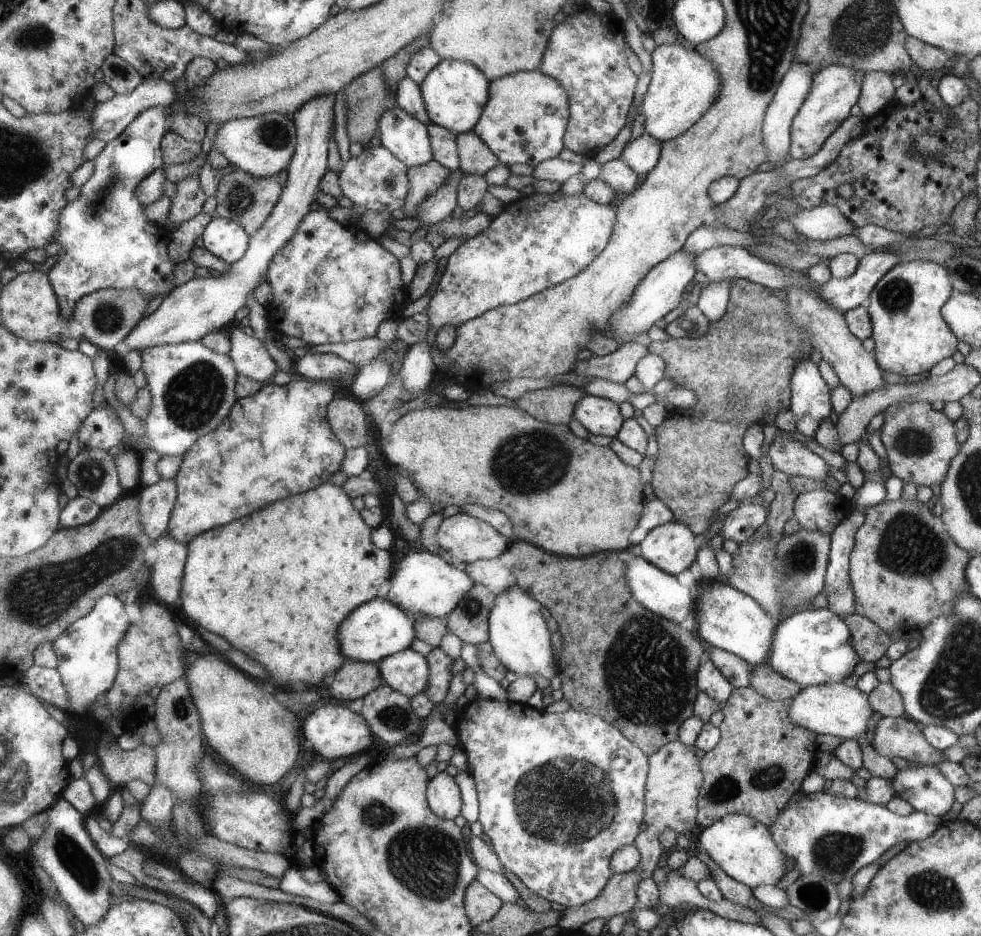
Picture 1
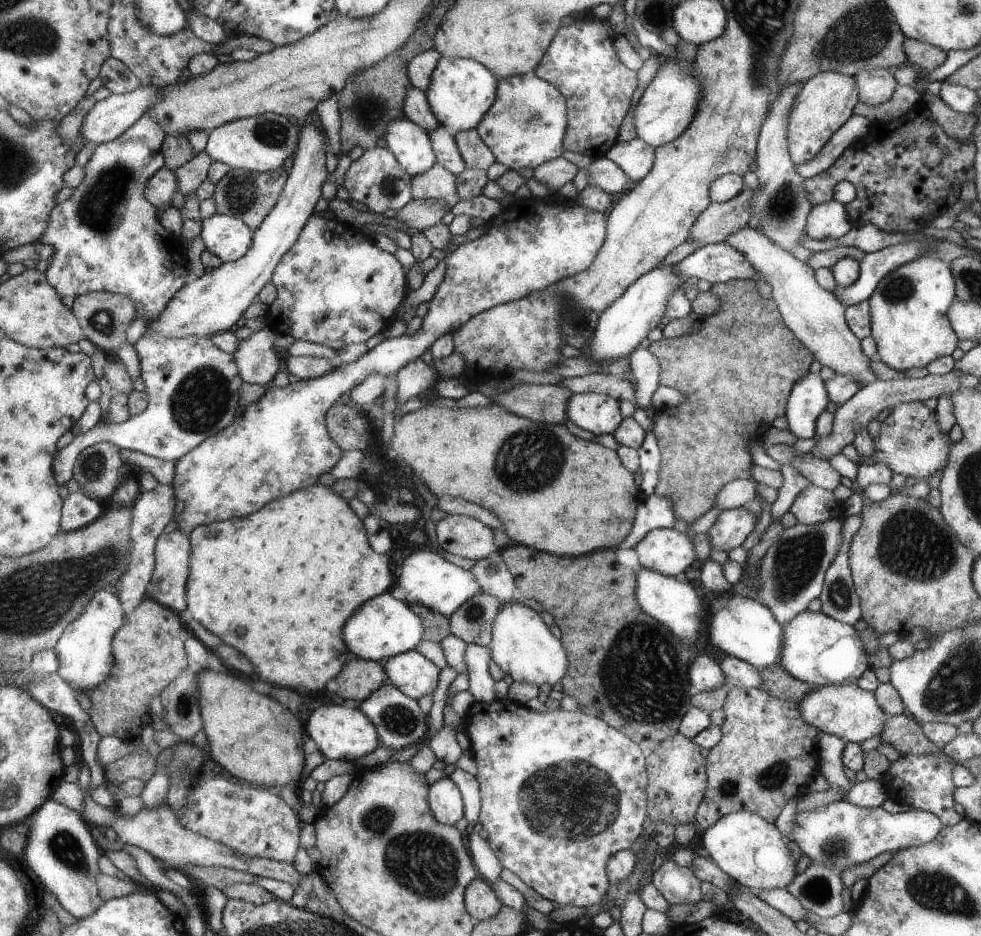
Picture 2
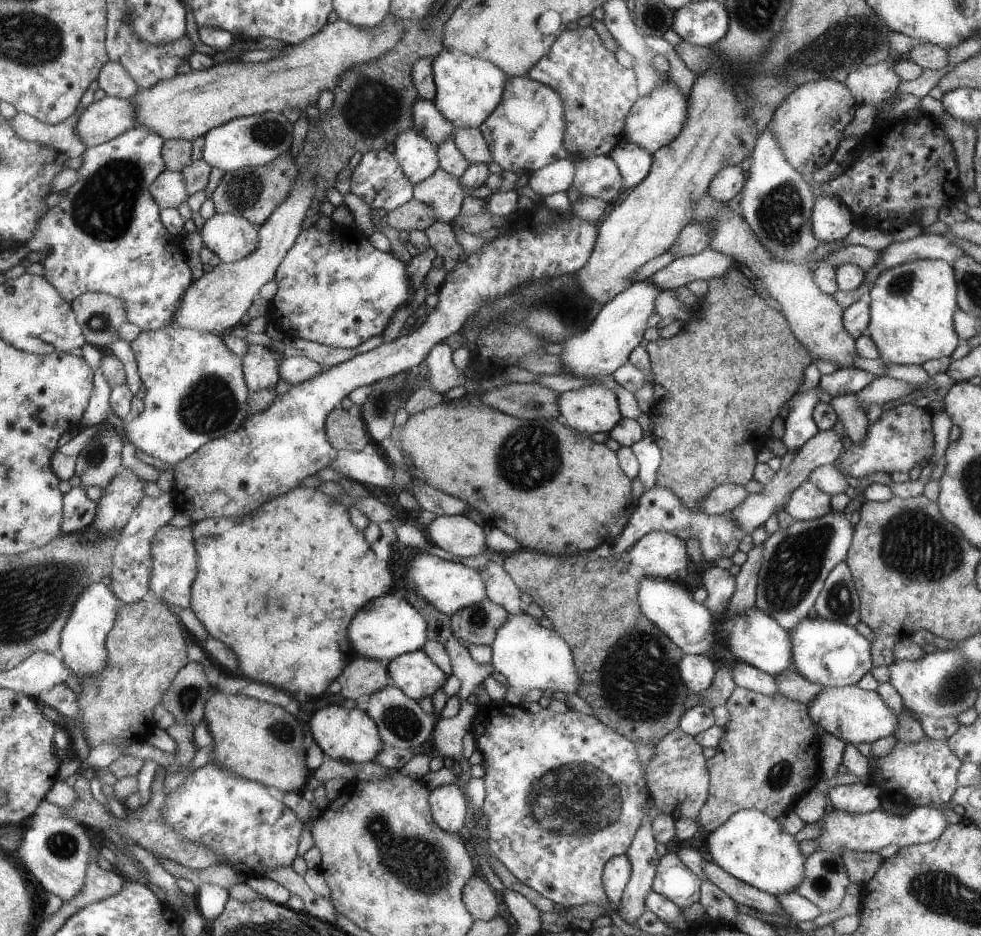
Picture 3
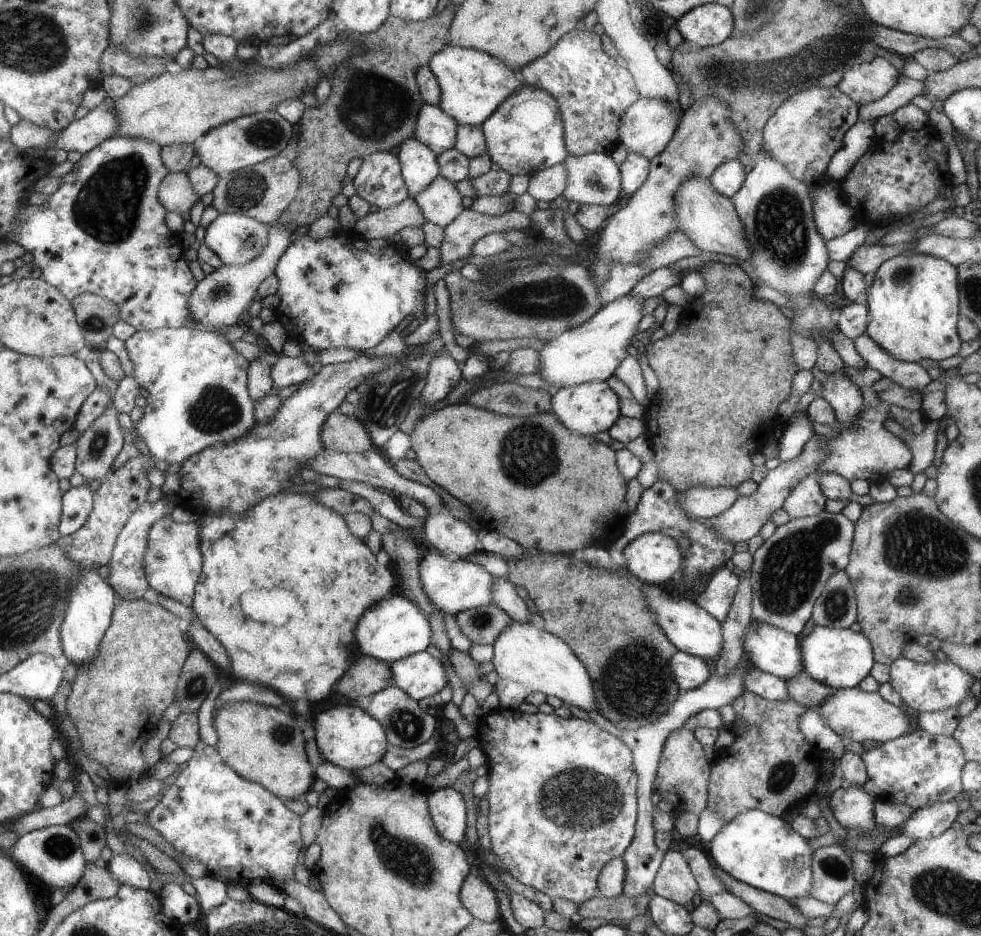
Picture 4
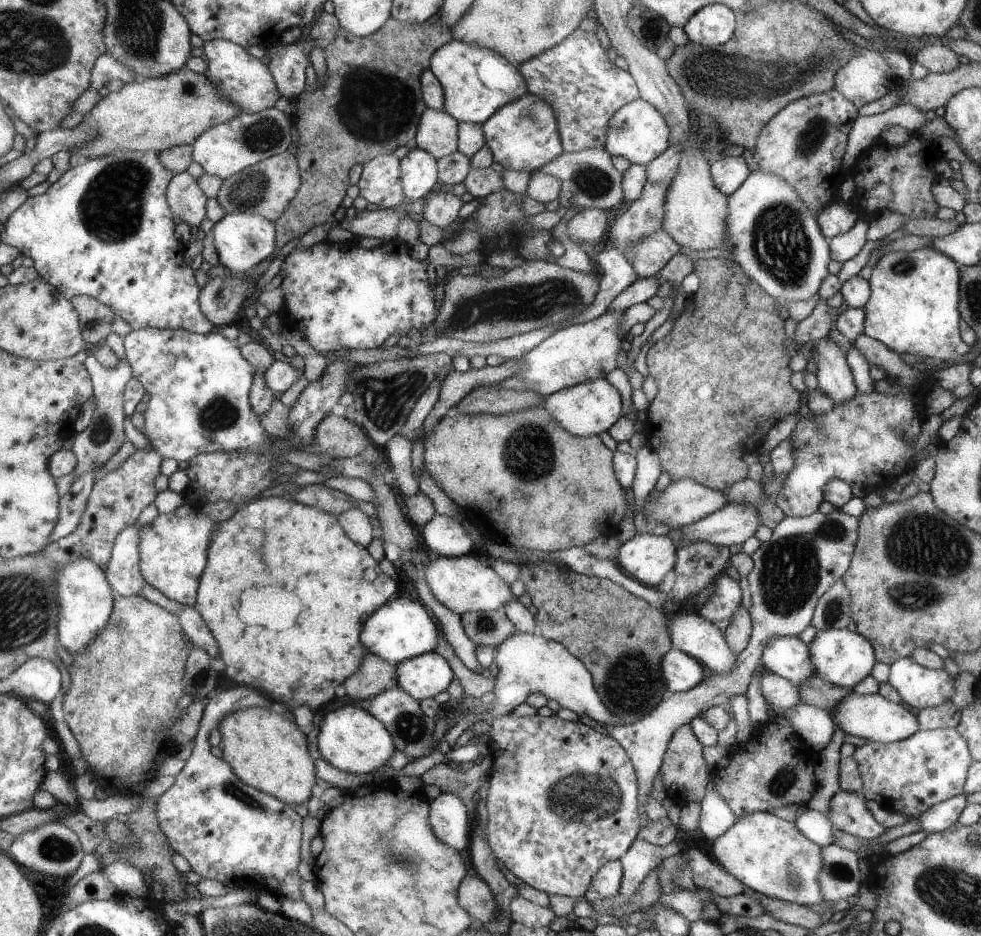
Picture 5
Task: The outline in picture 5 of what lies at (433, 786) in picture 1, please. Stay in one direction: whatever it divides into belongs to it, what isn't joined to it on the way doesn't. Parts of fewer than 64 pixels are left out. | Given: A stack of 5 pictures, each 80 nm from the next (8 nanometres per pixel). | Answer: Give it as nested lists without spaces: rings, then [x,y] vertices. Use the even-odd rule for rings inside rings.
[[[440,792],[429,801],[430,823],[435,834],[457,852],[468,848],[471,832],[461,799],[456,794]]]

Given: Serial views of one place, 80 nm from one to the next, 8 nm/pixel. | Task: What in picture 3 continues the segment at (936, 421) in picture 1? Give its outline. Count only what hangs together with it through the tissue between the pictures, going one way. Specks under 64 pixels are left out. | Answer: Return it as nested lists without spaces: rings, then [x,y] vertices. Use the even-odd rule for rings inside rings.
[[[899,404],[881,412],[875,422],[868,424],[865,438],[859,444],[851,442],[851,448],[843,449],[833,462],[833,466],[837,466],[836,469],[844,476],[861,479],[872,472],[909,473],[912,468],[927,465],[931,454],[933,454],[931,416],[924,408]]]

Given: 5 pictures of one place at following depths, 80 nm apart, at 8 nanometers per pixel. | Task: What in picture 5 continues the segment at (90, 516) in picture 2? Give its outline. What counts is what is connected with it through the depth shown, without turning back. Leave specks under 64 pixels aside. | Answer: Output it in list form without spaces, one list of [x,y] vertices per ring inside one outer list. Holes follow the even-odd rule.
[[[96,467],[86,475],[80,475],[75,479],[71,488],[60,500],[60,518],[56,529],[51,533],[50,544],[61,540],[71,534],[82,521],[82,516],[87,510],[95,478],[100,467]]]

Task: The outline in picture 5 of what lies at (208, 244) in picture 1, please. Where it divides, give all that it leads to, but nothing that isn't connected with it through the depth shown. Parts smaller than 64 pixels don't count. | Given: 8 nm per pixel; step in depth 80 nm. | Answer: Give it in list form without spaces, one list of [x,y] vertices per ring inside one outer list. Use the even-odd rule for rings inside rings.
[[[226,213],[211,231],[222,264],[232,271],[245,272],[257,266],[261,260],[272,258],[279,248],[276,223],[251,213]]]

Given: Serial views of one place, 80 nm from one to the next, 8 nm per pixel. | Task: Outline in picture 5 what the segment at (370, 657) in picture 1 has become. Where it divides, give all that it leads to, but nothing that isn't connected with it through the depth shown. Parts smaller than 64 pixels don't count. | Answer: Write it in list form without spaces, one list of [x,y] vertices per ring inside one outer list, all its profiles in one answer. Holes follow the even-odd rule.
[[[395,596],[365,622],[361,640],[368,653],[379,655],[392,663],[400,663],[405,659],[435,651],[439,642],[439,629],[442,629],[439,620],[422,600]]]

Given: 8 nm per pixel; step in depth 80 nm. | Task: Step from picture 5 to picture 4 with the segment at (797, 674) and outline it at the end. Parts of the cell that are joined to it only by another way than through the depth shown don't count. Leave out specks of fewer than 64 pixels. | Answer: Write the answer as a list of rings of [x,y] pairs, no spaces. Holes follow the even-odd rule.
[[[752,621],[747,626],[743,652],[750,666],[784,681],[803,671],[798,636],[767,624]]]

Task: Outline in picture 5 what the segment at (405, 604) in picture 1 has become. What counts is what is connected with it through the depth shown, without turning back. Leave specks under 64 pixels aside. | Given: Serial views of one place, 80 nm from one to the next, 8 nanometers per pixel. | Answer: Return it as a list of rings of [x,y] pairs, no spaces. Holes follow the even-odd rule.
[[[475,553],[458,557],[431,555],[426,561],[424,575],[433,594],[445,608],[458,615],[471,611],[492,611],[515,599],[509,590],[509,585],[490,567],[483,566],[475,558]]]

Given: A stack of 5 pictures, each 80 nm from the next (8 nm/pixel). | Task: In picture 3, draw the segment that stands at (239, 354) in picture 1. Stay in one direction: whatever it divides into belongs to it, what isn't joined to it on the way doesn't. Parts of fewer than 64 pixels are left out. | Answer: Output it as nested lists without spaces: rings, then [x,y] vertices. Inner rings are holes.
[[[250,345],[244,357],[245,379],[251,392],[274,388],[279,376],[279,360],[275,358],[273,348]]]

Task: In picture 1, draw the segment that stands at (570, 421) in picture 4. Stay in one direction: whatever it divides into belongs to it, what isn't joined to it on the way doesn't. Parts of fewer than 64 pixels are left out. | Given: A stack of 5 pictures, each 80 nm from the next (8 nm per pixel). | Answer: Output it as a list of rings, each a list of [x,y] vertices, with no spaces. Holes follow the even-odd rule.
[[[585,395],[577,401],[572,418],[576,418],[588,433],[613,438],[623,422],[617,405],[609,399]]]

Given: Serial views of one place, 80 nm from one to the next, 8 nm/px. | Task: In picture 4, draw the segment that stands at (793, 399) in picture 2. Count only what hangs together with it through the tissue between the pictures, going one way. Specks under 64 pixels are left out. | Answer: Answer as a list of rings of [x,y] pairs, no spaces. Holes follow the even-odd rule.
[[[805,412],[799,416],[791,416],[782,428],[782,436],[776,440],[779,463],[793,460],[801,452],[805,442],[813,436],[812,423],[807,417]]]

